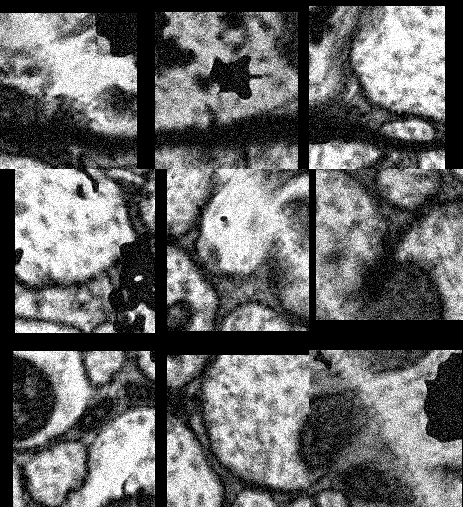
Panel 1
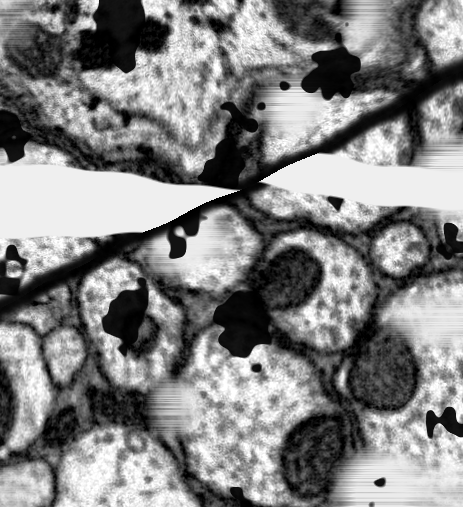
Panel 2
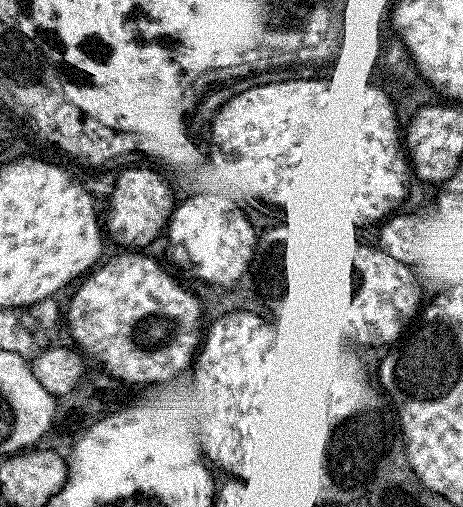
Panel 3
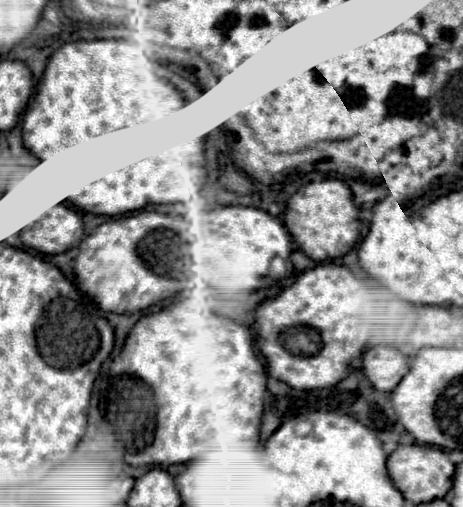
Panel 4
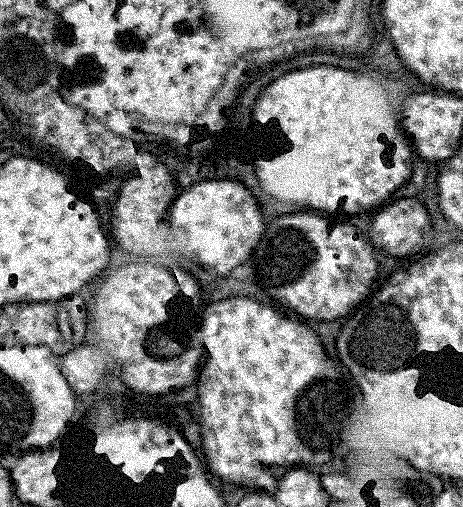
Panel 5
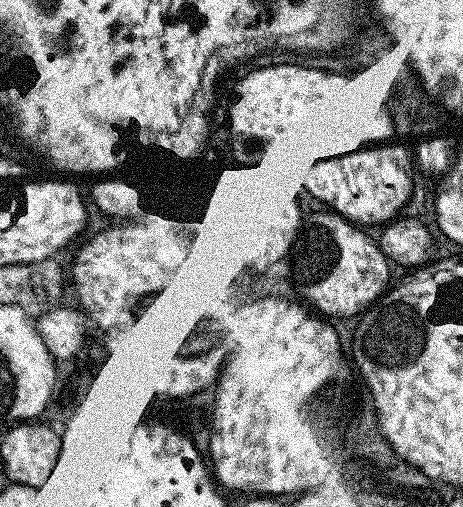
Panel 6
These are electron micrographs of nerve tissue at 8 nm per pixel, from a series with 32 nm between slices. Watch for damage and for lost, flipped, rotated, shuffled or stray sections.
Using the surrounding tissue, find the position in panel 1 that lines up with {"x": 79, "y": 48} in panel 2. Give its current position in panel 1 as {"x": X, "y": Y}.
{"x": 53, "y": 114}

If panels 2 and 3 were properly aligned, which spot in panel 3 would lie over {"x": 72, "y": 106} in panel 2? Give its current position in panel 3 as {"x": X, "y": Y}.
{"x": 64, "y": 120}

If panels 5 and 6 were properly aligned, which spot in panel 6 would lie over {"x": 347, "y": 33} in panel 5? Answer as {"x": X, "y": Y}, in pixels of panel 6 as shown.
{"x": 310, "y": 32}

